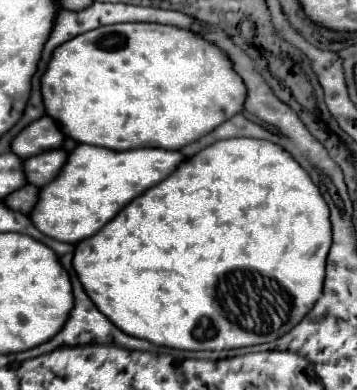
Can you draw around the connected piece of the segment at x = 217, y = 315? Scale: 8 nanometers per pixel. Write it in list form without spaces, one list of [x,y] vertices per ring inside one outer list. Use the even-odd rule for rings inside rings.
[[[233,138],[233,140],[221,140],[215,142],[215,146],[209,146],[209,150],[201,150],[191,158],[185,158],[181,162],[181,166],[177,166],[177,170],[173,170],[173,174],[169,174],[169,178],[165,178],[165,182],[159,182],[157,186],[149,188],[145,194],[133,198],[133,202],[129,202],[123,210],[119,210],[119,214],[109,222],[109,226],[103,226],[95,236],[81,240],[75,246],[75,254],[73,254],[73,268],[83,284],[83,290],[87,292],[87,296],[93,300],[93,304],[99,308],[99,312],[103,316],[107,316],[119,330],[123,330],[129,336],[141,338],[141,340],[149,340],[153,344],[159,346],[167,346],[167,348],[179,348],[179,350],[229,350],[229,348],[243,348],[243,346],[253,346],[253,344],[265,344],[265,342],[273,342],[277,338],[281,338],[283,334],[287,334],[293,326],[297,326],[297,322],[301,322],[301,318],[305,316],[305,310],[309,310],[309,306],[313,306],[313,302],[317,302],[317,298],[321,296],[321,286],[325,280],[325,258],[331,246],[331,222],[329,222],[329,206],[325,206],[325,200],[321,198],[321,192],[317,190],[317,186],[311,182],[309,174],[305,174],[305,170],[301,170],[301,166],[289,158],[289,154],[285,154],[285,150],[281,150],[277,144],[273,142],[265,142],[265,140],[253,140],[253,138]]]

